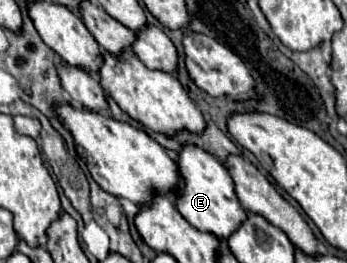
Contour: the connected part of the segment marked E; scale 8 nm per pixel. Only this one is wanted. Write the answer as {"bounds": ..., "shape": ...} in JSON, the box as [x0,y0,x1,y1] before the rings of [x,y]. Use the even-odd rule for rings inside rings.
{"bounds":[171,145,247,239],"shape":[[[183,145],[175,163],[179,171],[179,187],[173,191],[171,199],[179,213],[199,231],[207,231],[227,239],[247,215],[245,209],[239,205],[239,199],[233,191],[233,179],[225,165],[211,153],[195,145]]]}

